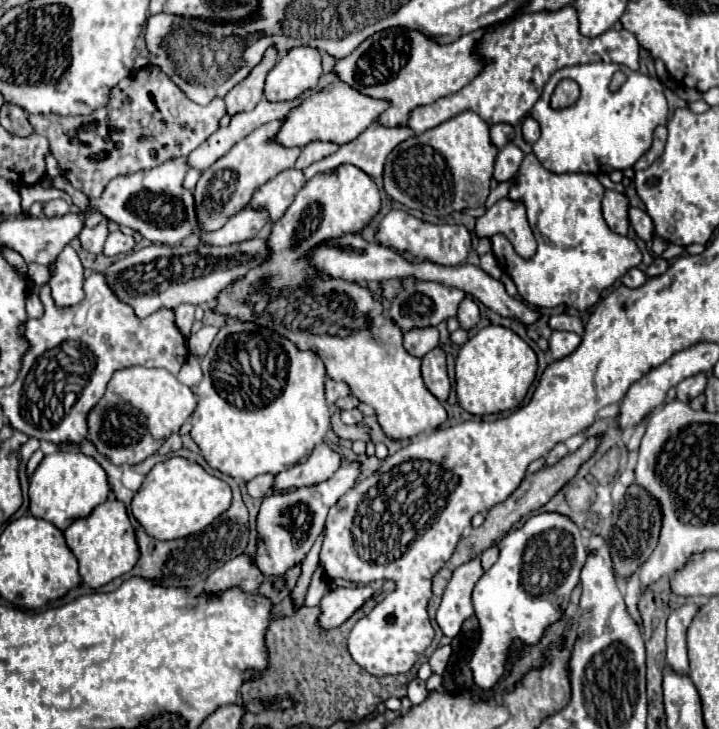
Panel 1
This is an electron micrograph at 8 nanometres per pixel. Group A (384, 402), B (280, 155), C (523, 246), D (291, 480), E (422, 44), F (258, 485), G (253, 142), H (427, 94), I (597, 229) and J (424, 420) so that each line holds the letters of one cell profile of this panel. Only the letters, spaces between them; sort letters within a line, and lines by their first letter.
A J
B G
C
D
E H
F
I

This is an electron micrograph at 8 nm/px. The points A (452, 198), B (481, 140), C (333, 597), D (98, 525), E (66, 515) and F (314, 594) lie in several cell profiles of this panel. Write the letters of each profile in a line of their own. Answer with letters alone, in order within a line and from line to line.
A B
C
D
E
F

